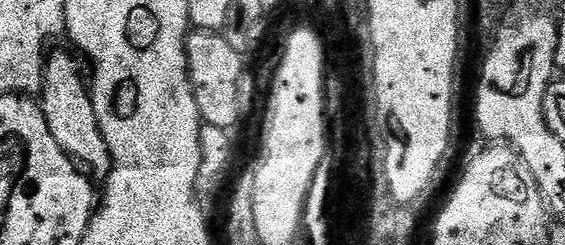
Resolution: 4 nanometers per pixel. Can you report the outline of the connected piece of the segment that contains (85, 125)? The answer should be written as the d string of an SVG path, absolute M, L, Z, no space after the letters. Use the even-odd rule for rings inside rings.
M52 53L47 55L44 67L43 98L44 119L61 149L89 175L97 174L100 180L107 179L112 170L112 157L96 119L89 87L86 85L85 79L84 82L80 79L80 70L70 55Z

